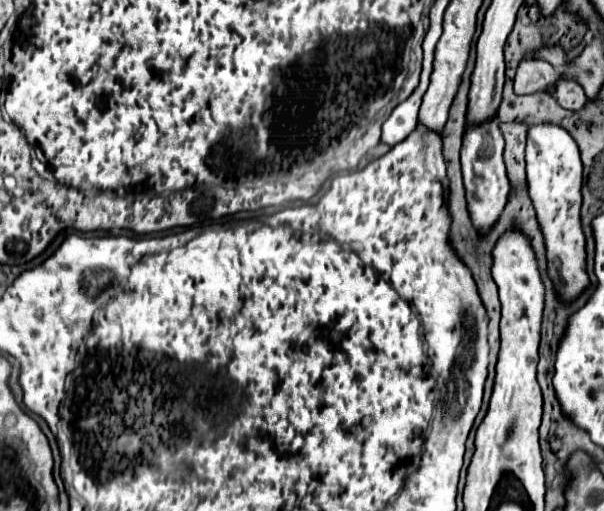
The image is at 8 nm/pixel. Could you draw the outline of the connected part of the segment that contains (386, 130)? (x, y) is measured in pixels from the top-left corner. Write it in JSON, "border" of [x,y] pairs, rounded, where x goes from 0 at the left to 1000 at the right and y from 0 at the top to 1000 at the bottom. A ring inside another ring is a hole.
{"border":[[[695,153],[692,172],[682,180],[682,188],[675,196],[669,196],[666,204],[659,204],[652,211],[652,219],[646,223],[646,231],[636,239],[632,247],[632,278],[642,286],[656,286],[659,278],[666,278],[669,270],[675,270],[689,243],[692,243],[692,211],[699,200],[699,188],[709,172],[712,153]]]}

